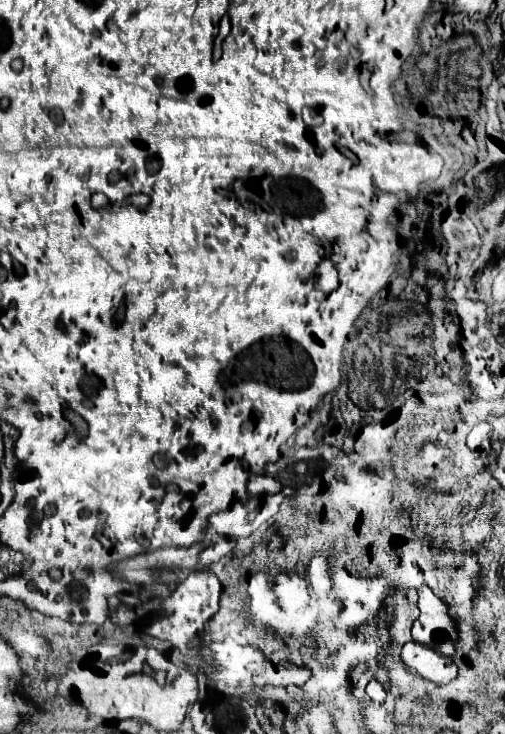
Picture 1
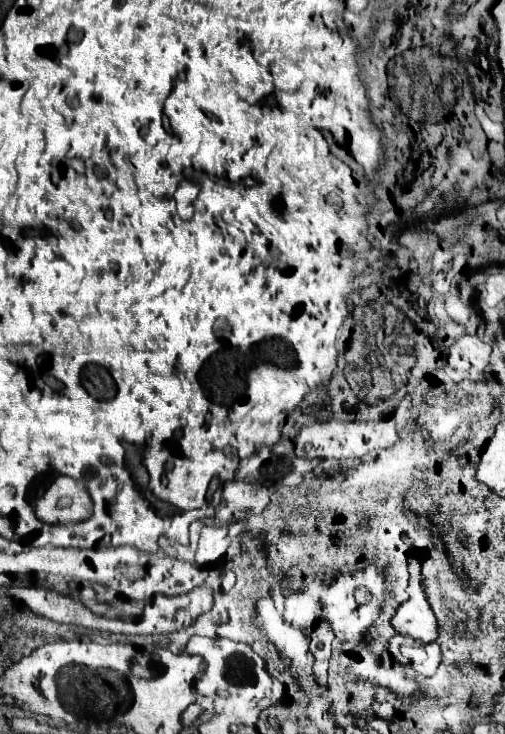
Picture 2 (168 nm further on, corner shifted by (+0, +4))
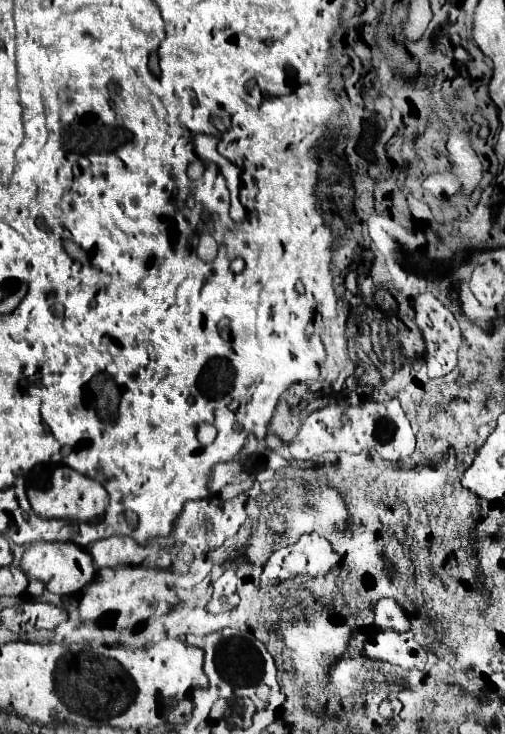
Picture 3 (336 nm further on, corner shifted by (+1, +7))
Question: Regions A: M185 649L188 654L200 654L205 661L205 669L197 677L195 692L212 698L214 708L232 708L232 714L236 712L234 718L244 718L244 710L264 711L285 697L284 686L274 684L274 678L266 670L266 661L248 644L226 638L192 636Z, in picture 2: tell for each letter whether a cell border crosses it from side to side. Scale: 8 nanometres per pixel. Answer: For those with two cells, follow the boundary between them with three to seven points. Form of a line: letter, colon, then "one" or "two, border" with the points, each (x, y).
A: one

